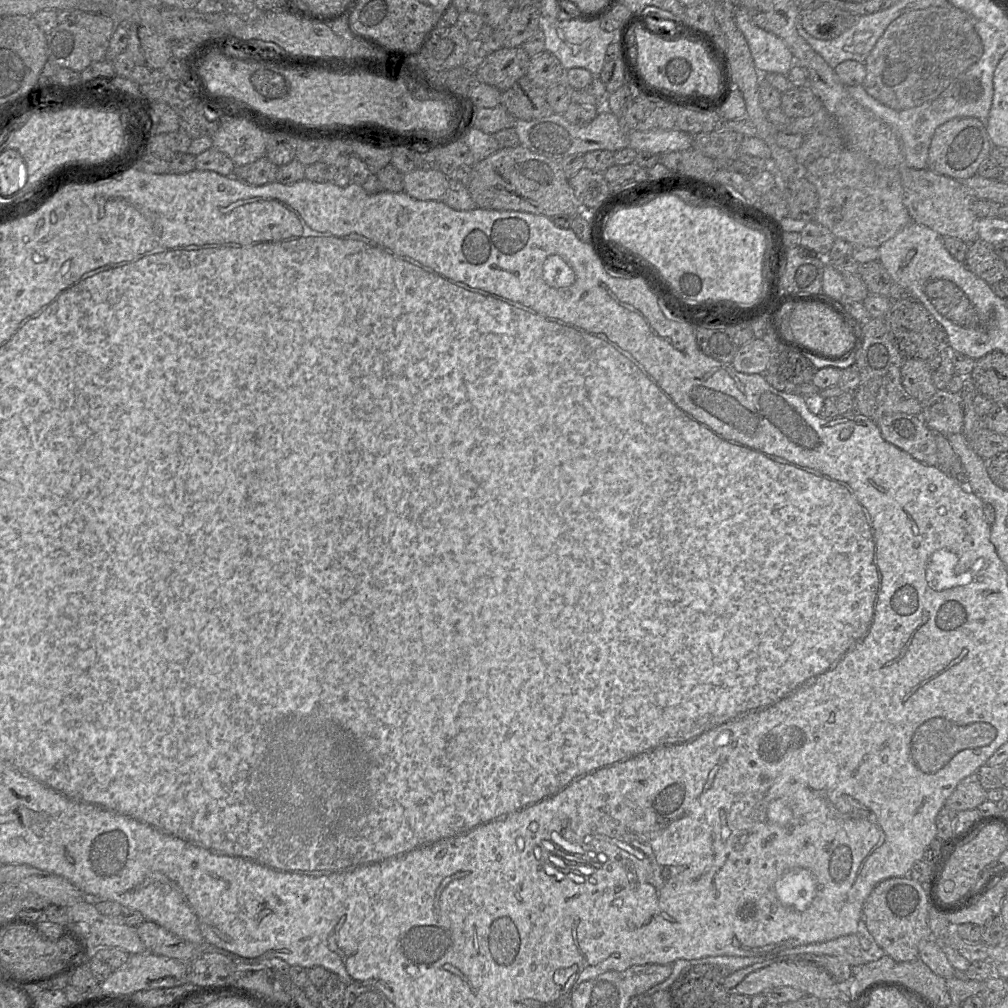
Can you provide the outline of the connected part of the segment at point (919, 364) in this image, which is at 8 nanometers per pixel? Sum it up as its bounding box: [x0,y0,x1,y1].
[901,359,937,403]

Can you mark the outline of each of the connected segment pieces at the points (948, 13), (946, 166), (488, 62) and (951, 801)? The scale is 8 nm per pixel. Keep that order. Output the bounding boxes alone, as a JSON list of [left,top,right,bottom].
[[863,5,983,110],[927,117,992,180],[475,47,530,91],[945,775,987,812]]

